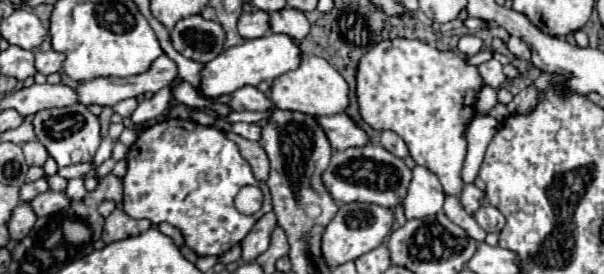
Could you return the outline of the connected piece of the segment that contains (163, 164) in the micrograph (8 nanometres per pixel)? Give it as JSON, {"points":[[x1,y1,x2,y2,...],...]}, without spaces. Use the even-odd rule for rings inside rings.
{"points":[[167,119,155,123,139,133,137,141,129,147,125,159,127,173,123,177,123,211,133,219,149,219,153,225,159,225,163,221,177,225,183,231,187,247,193,249,199,257,221,255,233,245,241,243,251,227,273,207,267,185,255,179,251,165,241,157,239,147,217,127,203,127,191,119],[245,185,259,185,259,189,263,191,263,207,255,215,241,215,233,205,235,195]]}

